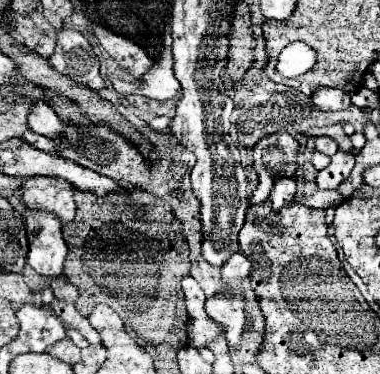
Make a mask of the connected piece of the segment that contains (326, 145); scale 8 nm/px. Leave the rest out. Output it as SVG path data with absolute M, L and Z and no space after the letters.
M319 136L319 138L315 138L315 148L319 152L327 154L327 156L333 156L337 152L337 142L333 138L329 138L329 136Z

